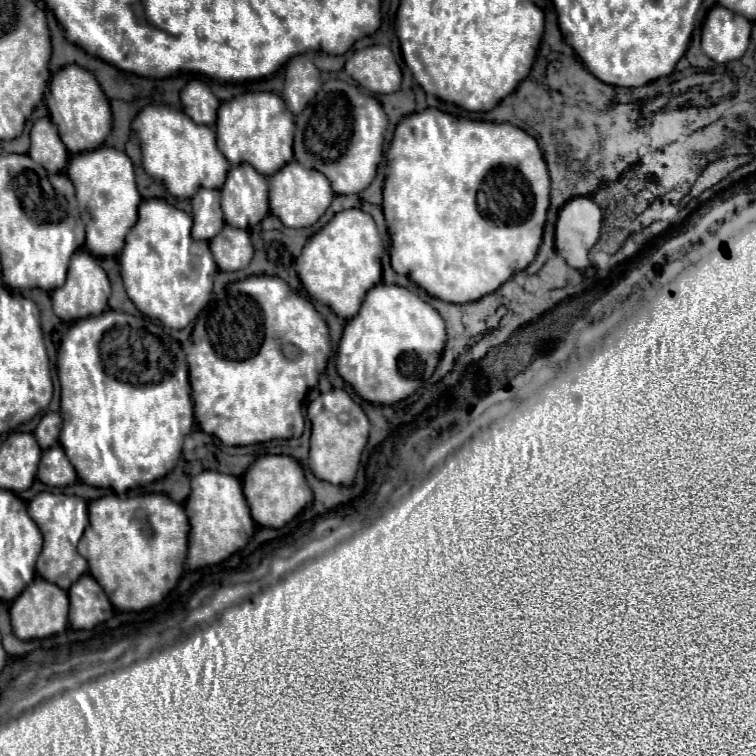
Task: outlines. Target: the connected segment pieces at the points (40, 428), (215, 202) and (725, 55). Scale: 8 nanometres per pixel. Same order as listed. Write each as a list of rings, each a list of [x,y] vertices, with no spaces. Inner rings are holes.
[[[48,412],[42,416],[42,420],[38,422],[36,430],[34,430],[34,436],[40,444],[40,448],[50,448],[58,442],[58,436],[60,436],[60,428],[62,428],[62,418],[58,412]]]
[[[200,188],[192,196],[192,238],[194,240],[210,240],[224,228],[224,216],[220,210],[220,192]]]
[[[714,6],[702,28],[704,54],[714,62],[742,58],[748,48],[750,28],[752,24],[744,16],[734,14],[724,6]]]

